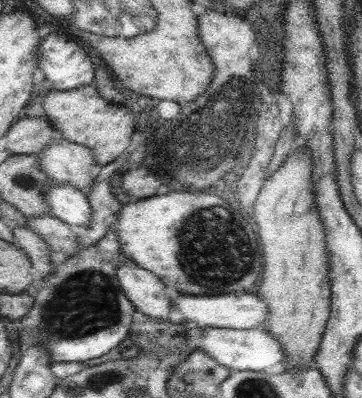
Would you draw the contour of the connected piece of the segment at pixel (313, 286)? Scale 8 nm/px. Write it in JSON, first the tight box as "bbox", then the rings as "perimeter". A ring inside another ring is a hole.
{"bbox":[252,121,331,371],"perimeter":[[[290,121],[279,133],[279,141],[266,165],[267,177],[252,205],[253,223],[263,255],[263,273],[256,295],[267,306],[262,328],[282,347],[286,371],[305,367],[314,359],[329,319],[331,295],[325,237],[310,184],[310,155],[298,139]]]}

